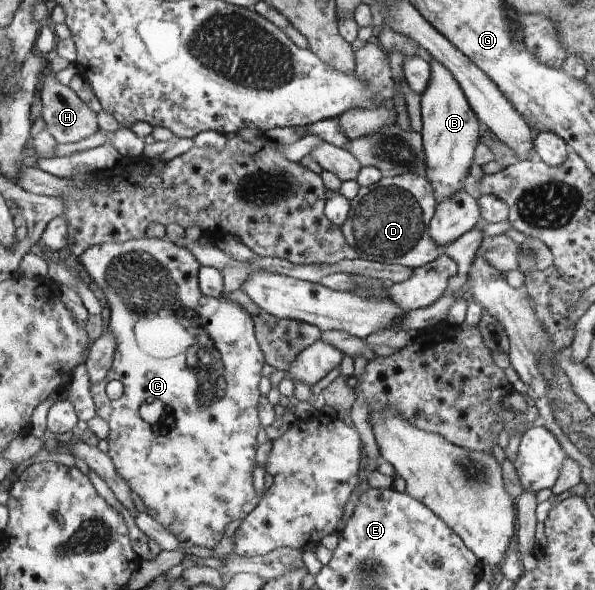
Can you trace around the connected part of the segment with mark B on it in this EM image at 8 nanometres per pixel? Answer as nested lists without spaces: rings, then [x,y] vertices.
[[[434,58],[430,61],[430,67],[432,77],[421,99],[421,135],[428,166],[427,179],[433,185],[434,195],[440,204],[464,189],[465,179],[473,165],[482,125],[453,73]]]

